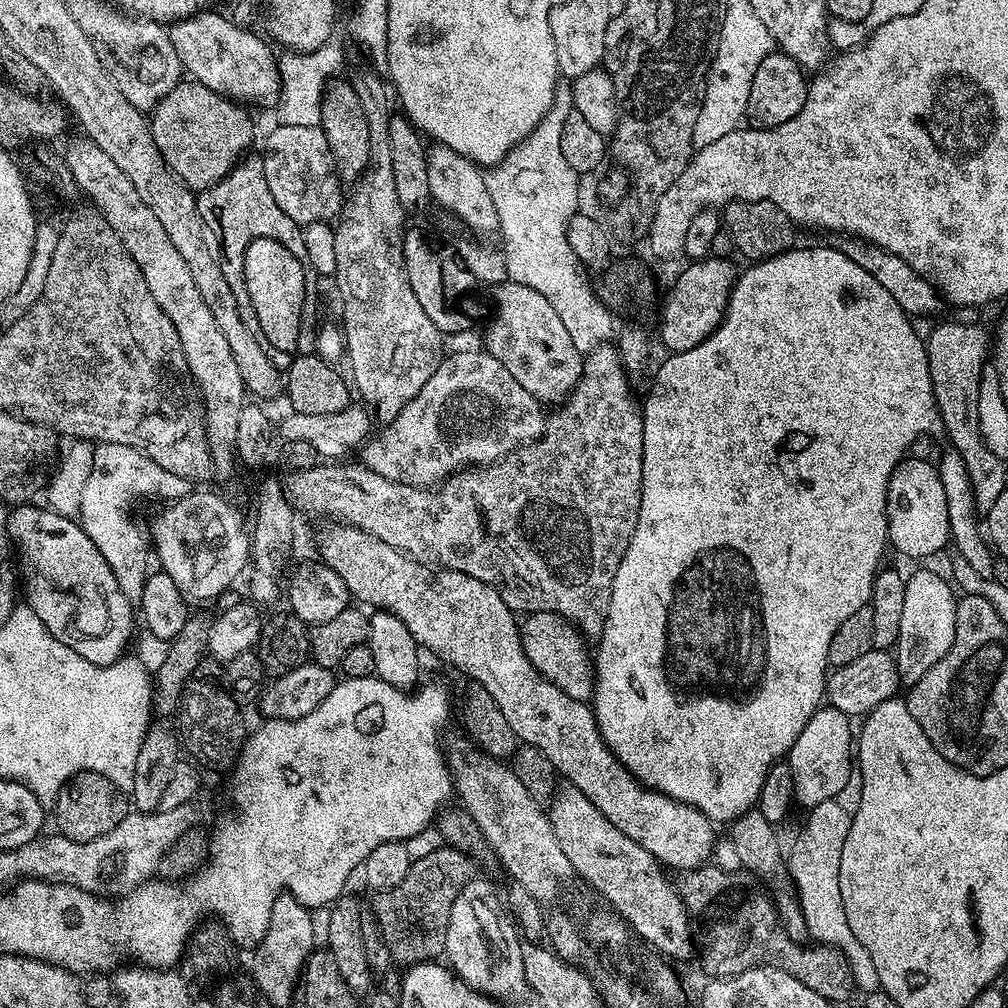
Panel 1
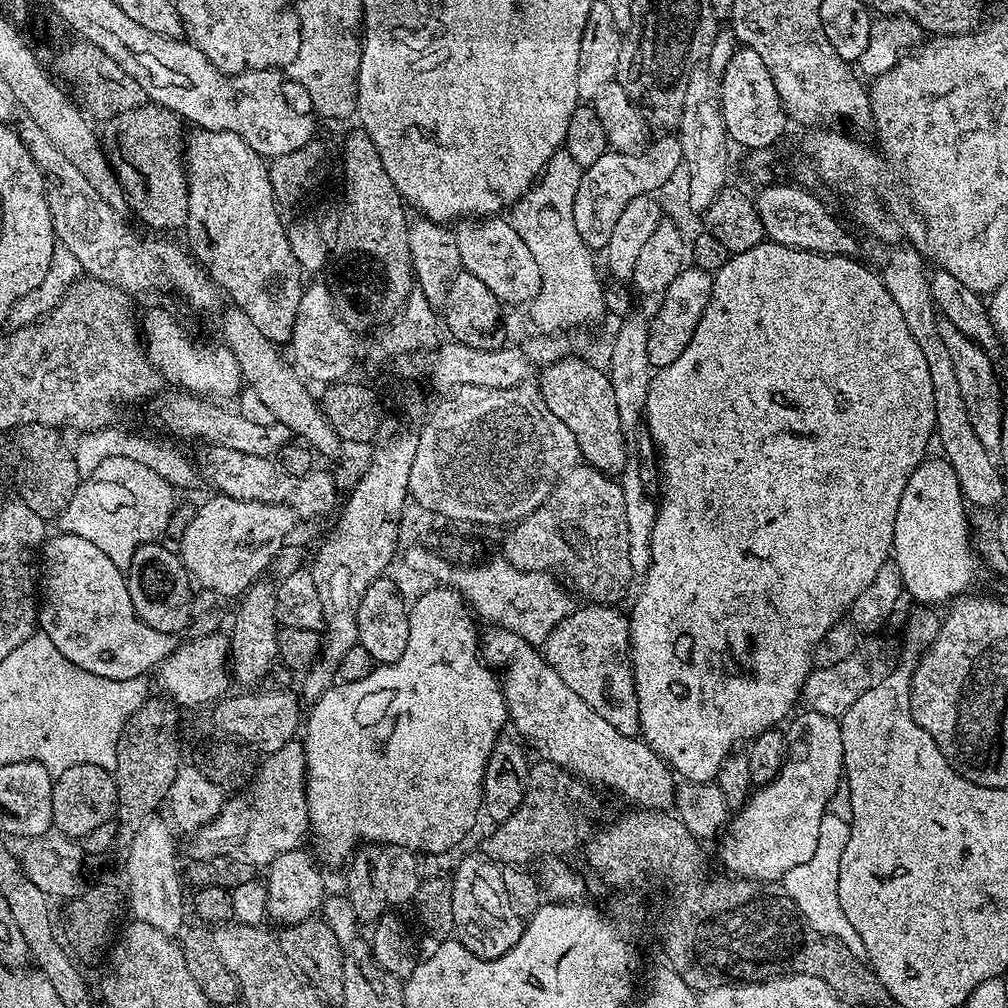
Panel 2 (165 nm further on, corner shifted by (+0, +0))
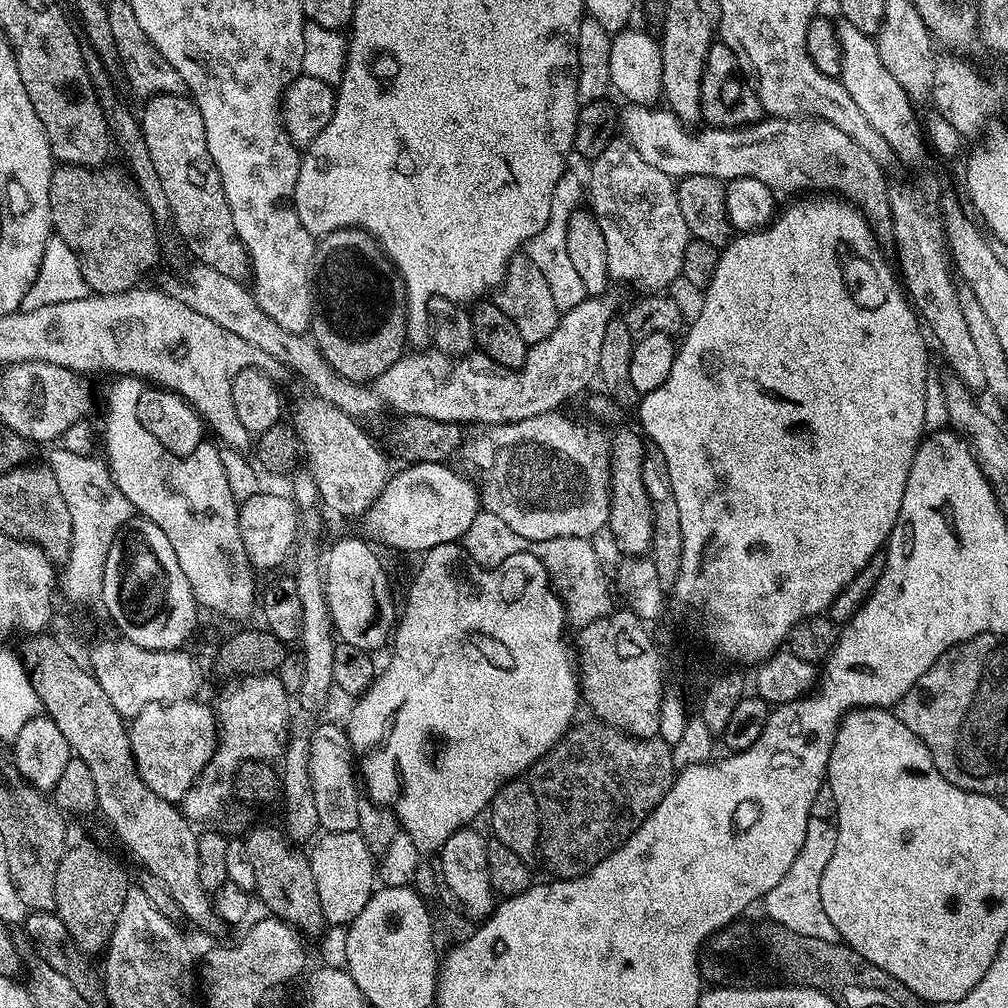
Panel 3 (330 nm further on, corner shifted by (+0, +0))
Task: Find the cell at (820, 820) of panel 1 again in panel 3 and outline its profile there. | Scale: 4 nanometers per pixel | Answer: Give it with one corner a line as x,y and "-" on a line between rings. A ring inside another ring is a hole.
809,831
808,843
800,851
794,866
790,866
786,878
782,878
782,882
778,882
774,890
764,895
762,907
768,915
765,917
771,923
786,926
786,930
799,936
818,938
835,944
841,943
838,930
834,930
834,922
830,922
830,918
826,918
826,910
822,910
822,898
818,894
818,886
822,886
822,870
826,870
826,862
830,862
831,853
829,833
827,836
824,832

